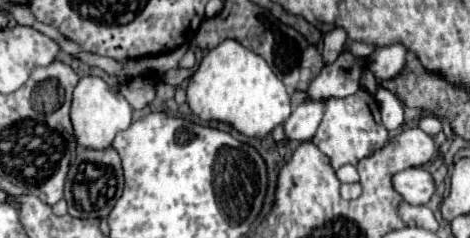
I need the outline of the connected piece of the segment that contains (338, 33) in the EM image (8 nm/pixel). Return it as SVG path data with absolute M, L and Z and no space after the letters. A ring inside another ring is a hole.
M335 27L329 33L325 33L325 37L323 37L323 59L325 59L325 63L333 63L339 57L339 53L343 51L343 47L347 45L347 41L349 39L347 39L347 33L343 27Z

